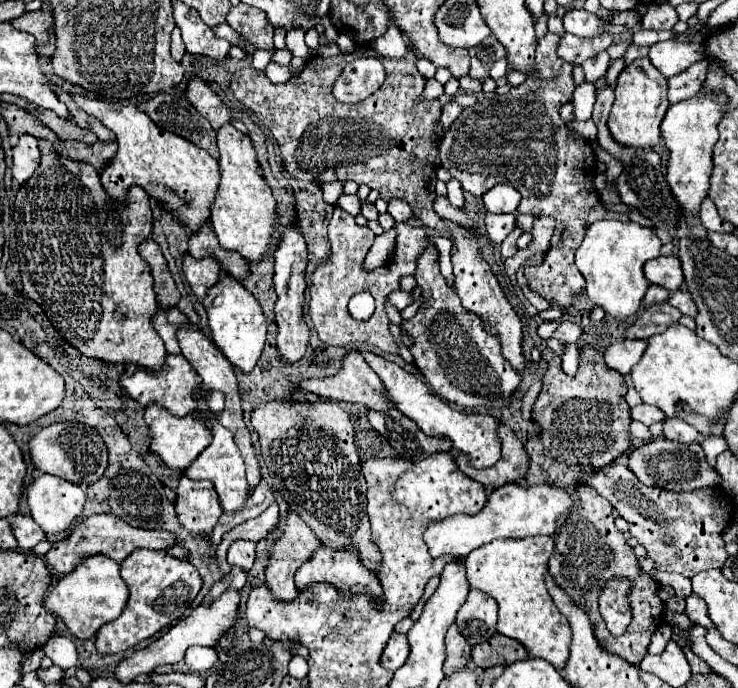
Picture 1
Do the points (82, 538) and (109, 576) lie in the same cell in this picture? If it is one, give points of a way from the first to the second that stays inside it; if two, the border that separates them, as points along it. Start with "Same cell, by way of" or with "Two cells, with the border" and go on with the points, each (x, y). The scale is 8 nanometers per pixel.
Two cells, with the border (57, 576), (69, 574), (87, 558), (96, 555), (107, 556), (107, 558), (111, 558), (111, 560), (120, 565)

